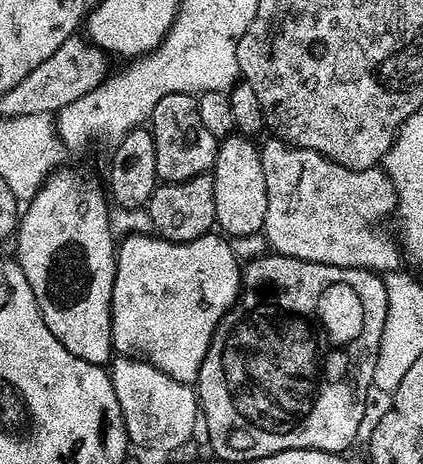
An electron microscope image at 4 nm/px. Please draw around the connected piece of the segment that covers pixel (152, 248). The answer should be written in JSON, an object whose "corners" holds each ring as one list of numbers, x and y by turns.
{"corners":[[154,234,125,237,116,248,110,303,113,351,145,360,176,382,193,385,214,331,237,300,241,286,240,261,225,235,211,234,179,244]]}

